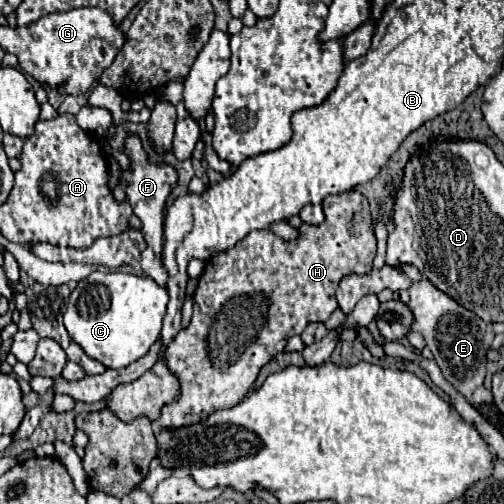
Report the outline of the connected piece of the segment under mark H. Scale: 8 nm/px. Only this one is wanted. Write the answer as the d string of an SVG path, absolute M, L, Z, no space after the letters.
M358 190L324 198L326 220L320 226L302 224L296 242L284 242L274 232L250 232L236 248L212 256L198 278L194 292L194 314L186 330L178 332L166 348L164 360L168 370L180 382L180 394L162 408L160 426L178 428L208 418L214 410L238 404L254 386L262 366L266 366L278 352L280 344L294 334L302 334L310 322L326 322L336 310L336 288L350 276L364 276L372 270L376 256L376 236L368 200Z

